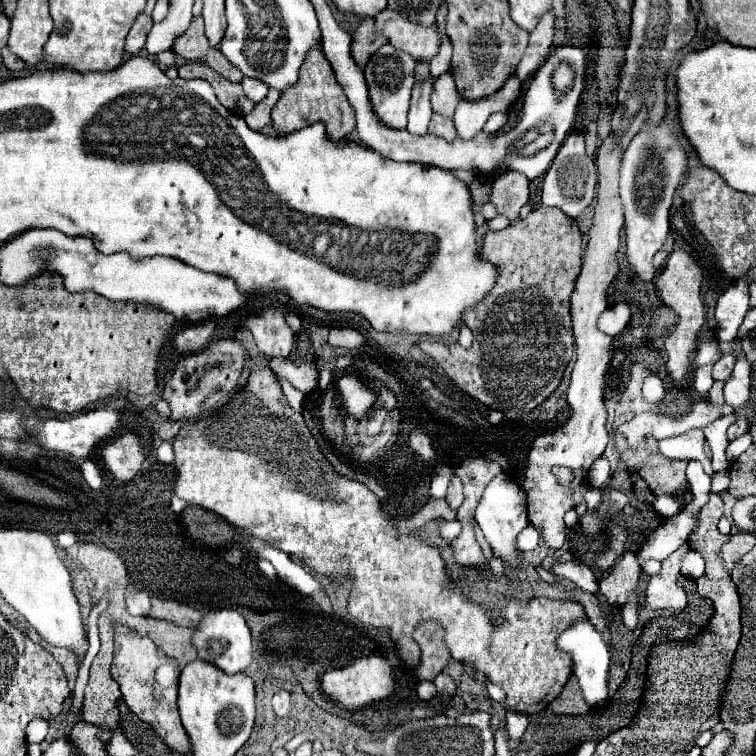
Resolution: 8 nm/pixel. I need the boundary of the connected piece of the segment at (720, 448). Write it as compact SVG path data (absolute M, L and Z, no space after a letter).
M736 414L724 416L724 418L712 422L710 426L704 428L706 440L710 442L710 448L712 448L712 462L714 462L714 470L716 470L716 472L729 467L725 455L726 447L729 444L726 437L726 431L728 430L728 426L730 426L734 420L736 420Z

